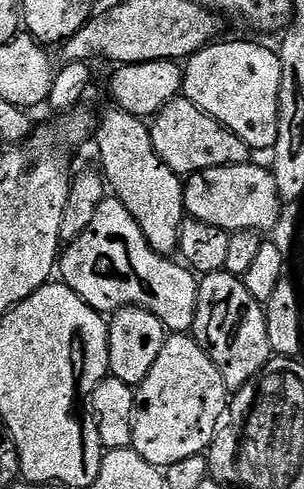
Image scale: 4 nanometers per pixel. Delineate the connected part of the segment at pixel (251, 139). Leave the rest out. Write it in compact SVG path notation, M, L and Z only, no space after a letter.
M232 40L229 44L213 42L189 56L184 69L183 99L194 102L198 110L210 114L228 128L250 150L267 153L278 142L280 125L280 83L282 66L275 51L251 44L248 40Z

